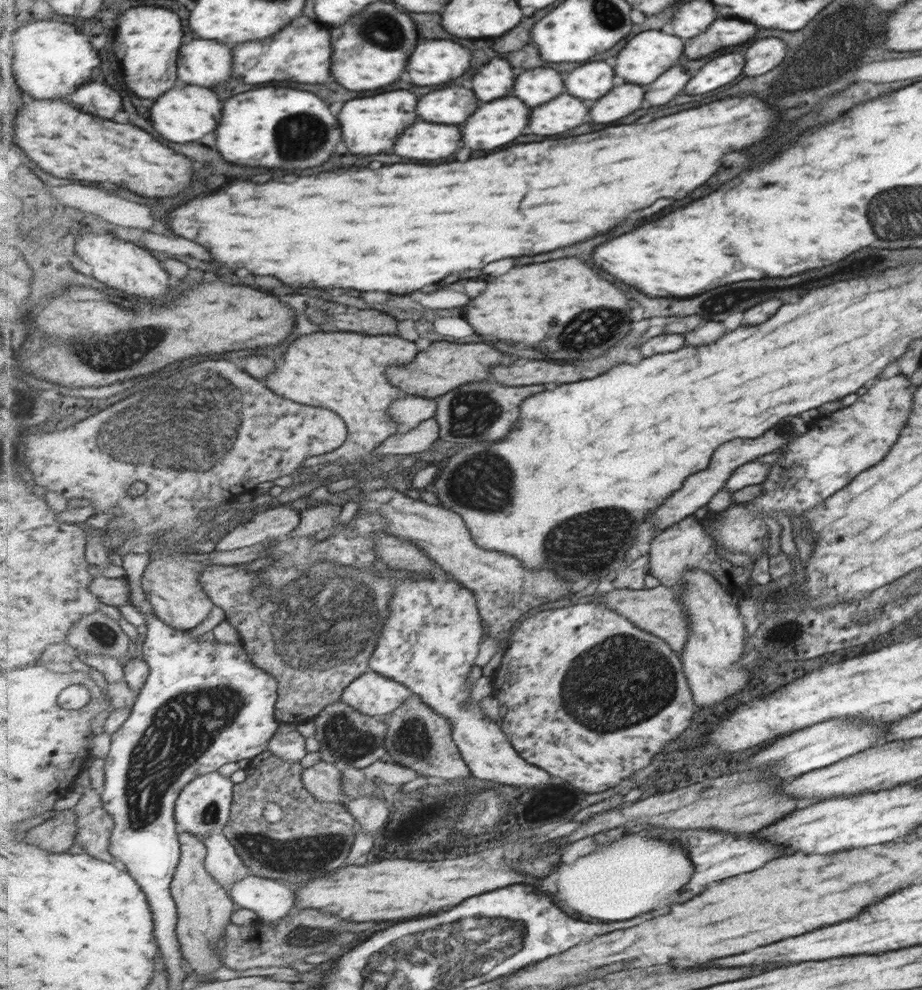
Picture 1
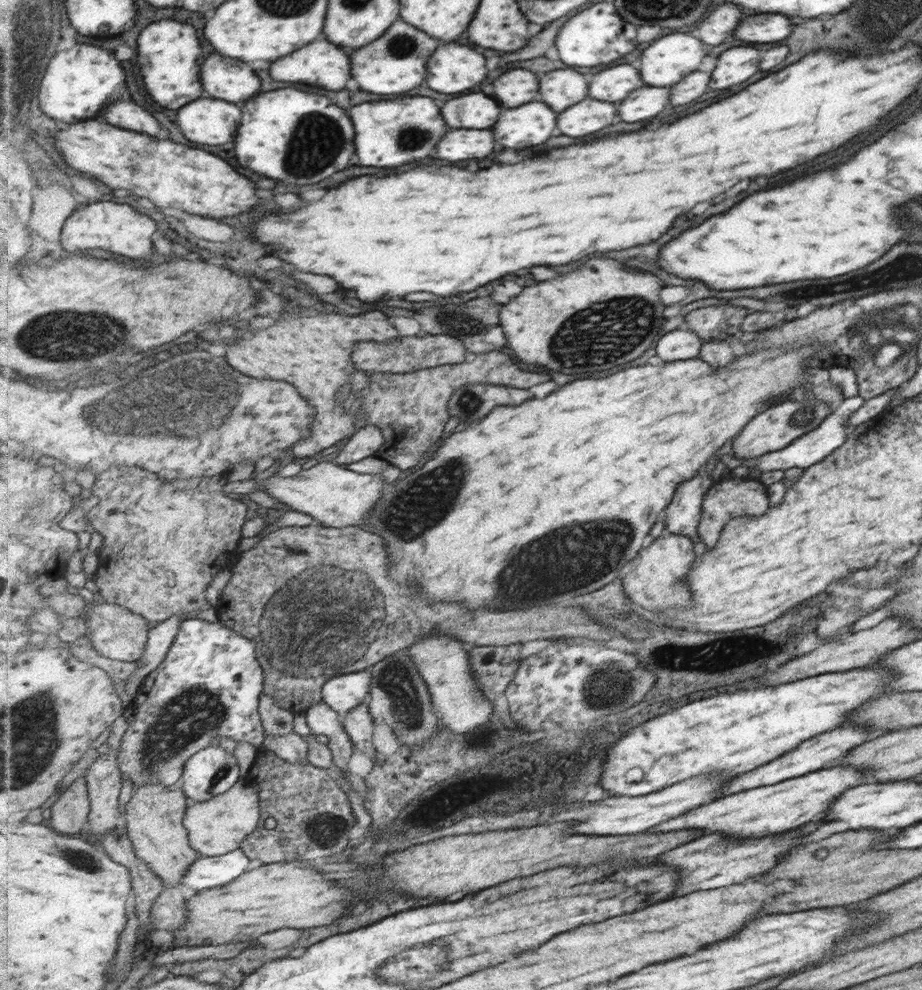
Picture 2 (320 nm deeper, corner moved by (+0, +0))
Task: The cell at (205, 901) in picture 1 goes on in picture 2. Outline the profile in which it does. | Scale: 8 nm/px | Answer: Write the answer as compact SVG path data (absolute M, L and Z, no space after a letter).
M156 782L133 788L130 801L125 806L126 816L123 824L134 842L136 853L150 864L167 887L179 888L188 868L201 857L191 846L190 834L184 825L188 804L189 798L182 786L175 784L169 788Z

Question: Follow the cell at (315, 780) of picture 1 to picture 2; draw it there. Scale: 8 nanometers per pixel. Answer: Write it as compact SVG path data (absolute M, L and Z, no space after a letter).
M294 730L284 735L267 734L264 748L293 764L309 762L309 744L302 735Z

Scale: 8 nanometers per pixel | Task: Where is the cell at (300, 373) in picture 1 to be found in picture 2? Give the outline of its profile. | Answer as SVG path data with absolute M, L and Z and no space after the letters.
M317 312L315 316L295 314L293 318L277 320L277 324L267 330L255 332L253 338L249 338L249 340L237 340L235 344L227 344L225 357L231 366L253 378L279 379L290 382L297 387L299 394L302 394L302 397L310 402L311 406L314 406L316 413L315 420L310 426L310 435L298 440L298 443L292 448L296 458L305 458L305 456L312 457L313 454L335 446L337 442L341 442L343 438L349 438L359 430L355 426L355 415L346 412L352 397L341 401L339 405L335 403L337 390L343 384L351 382L351 374L357 370L356 364L353 364L353 360L351 360L355 342L361 342L361 340L383 342L383 340L391 340L391 338L398 339L397 336L400 336L397 328L389 322L383 312L369 312L369 314L361 314L361 316L341 316L341 314L323 314L323 312Z

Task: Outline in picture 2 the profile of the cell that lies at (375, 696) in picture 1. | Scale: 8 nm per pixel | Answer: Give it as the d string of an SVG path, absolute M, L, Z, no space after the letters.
M370 669L345 673L328 680L322 688L322 697L333 710L344 715L356 706L369 704L372 672Z

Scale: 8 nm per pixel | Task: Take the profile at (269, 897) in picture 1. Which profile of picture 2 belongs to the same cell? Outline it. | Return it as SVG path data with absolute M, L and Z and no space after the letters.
M239 848L223 856L199 857L185 873L182 884L194 891L219 888L247 872L251 859Z

